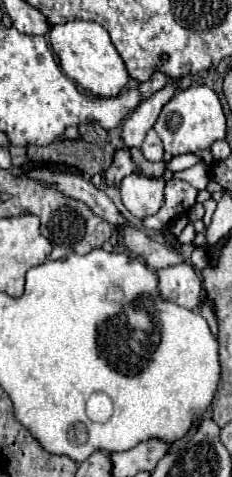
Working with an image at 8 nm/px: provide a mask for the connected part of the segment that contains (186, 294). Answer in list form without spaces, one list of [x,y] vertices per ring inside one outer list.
[[[181,263],[175,267],[165,267],[159,269],[157,275],[163,299],[175,301],[185,309],[197,309],[201,301],[201,279],[191,265]]]

